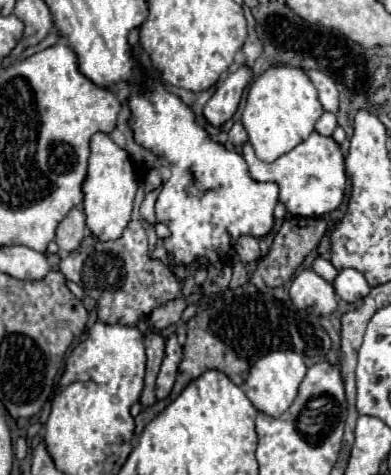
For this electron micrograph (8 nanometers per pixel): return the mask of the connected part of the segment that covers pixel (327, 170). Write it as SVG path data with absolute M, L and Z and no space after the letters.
M313 132L305 142L297 144L291 152L283 154L275 162L259 160L247 142L243 146L243 158L249 164L249 174L257 182L275 182L279 186L279 202L285 204L291 216L319 218L337 210L345 198L345 156L341 146L331 136L319 136L319 132Z

